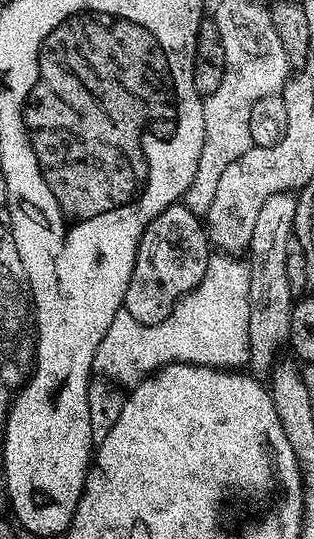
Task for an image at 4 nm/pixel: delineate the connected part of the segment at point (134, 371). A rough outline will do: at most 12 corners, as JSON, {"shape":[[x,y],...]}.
{"shape":[[211,255],[164,322],[118,312],[94,372],[133,386],[170,364],[250,358],[250,266]]}

